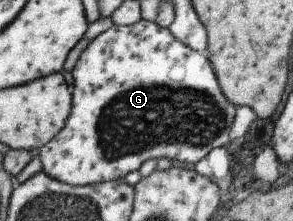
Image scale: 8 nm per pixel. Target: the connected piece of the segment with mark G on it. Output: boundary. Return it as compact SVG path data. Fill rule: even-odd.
M139 20L133 25L128 26L112 25L110 29L106 29L106 31L100 33L100 35L94 37L89 42L71 71L72 81L74 83L72 83L72 109L70 109L70 115L64 121L62 129L48 143L44 143L35 152L38 161L40 161L41 171L44 171L44 175L48 175L48 177L52 177L52 179L56 179L60 183L83 187L84 185L93 185L102 181L124 178L128 173L138 170L142 163L148 159L158 160L160 158L168 158L173 164L192 166L200 161L200 159L206 157L212 149L224 147L224 145L231 141L233 137L230 127L232 127L232 121L235 117L235 107L232 107L222 97L222 93L218 91L216 77L214 77L214 73L212 73L212 69L208 65L208 59L202 57L200 53L196 53L196 51L192 51L192 49L181 45L174 39L167 28L158 27L154 22Z

